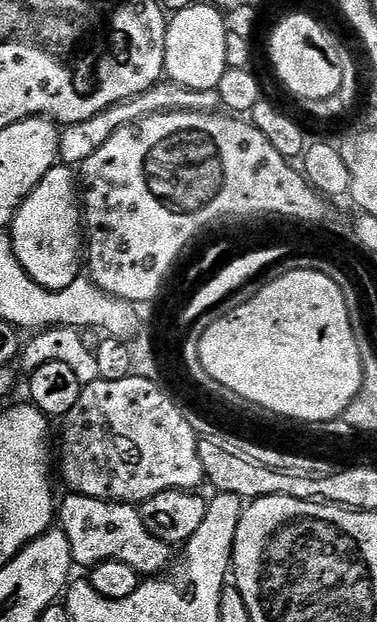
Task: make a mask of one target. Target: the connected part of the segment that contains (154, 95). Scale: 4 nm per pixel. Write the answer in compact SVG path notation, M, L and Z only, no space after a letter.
M162 80L148 91L136 95L132 99L123 100L123 102L107 108L106 111L99 112L92 119L83 120L80 123L65 125L60 133L60 160L69 166L78 166L86 158L94 154L99 146L112 137L118 129L126 125L139 123L147 116L154 116L159 112L166 111L217 111L221 107L219 89L210 91L194 91L173 81Z

